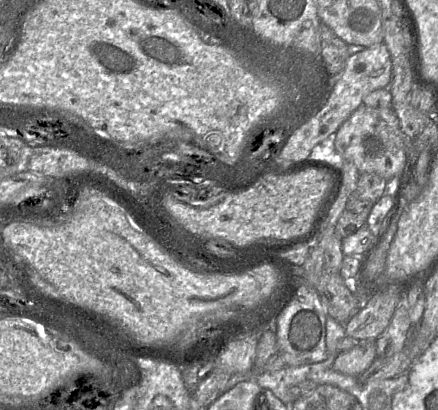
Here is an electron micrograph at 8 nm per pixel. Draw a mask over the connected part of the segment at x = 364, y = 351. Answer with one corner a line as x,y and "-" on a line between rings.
360,340
335,358
333,369
339,373
358,376
373,363
377,357
375,340

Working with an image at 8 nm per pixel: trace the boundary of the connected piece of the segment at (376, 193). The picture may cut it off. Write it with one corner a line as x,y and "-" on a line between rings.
360,173
355,191
349,196
346,207
359,217
368,218
373,204
387,193
388,180
375,173

